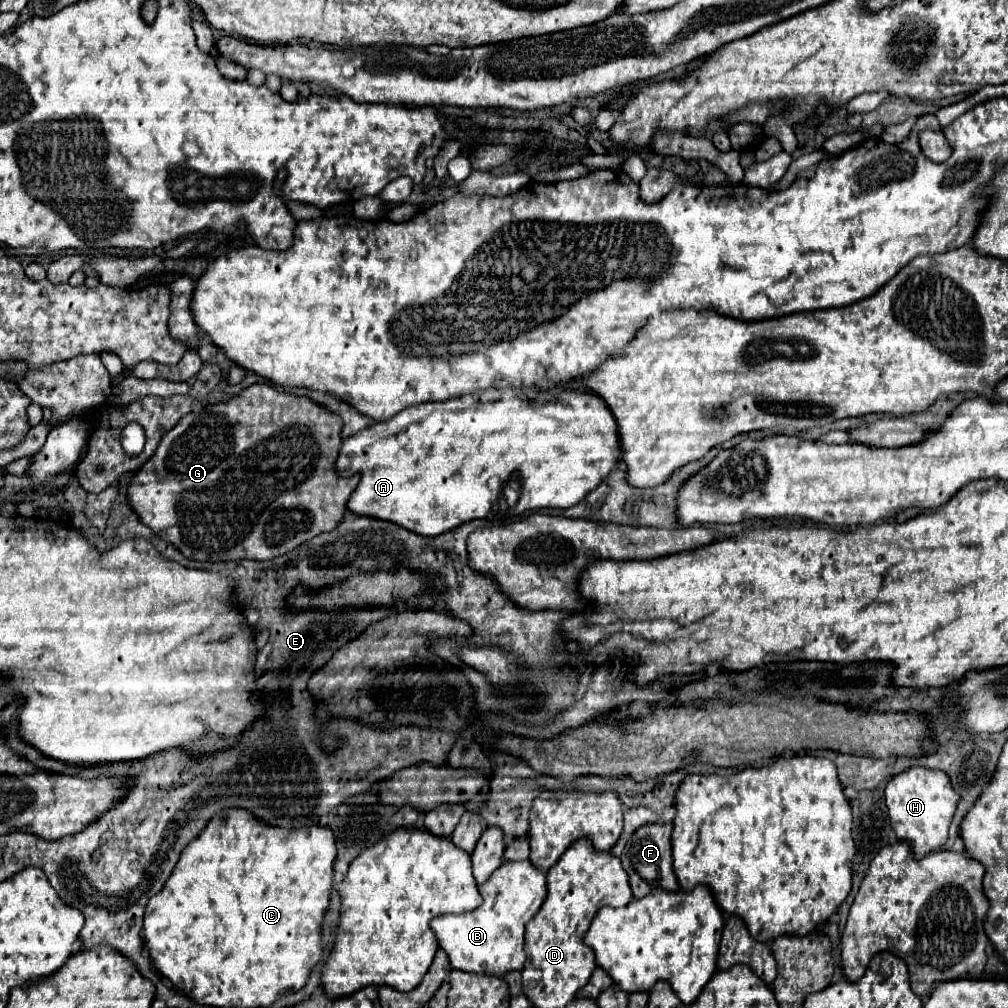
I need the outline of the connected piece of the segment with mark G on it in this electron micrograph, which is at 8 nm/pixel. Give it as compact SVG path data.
M251 384L227 402L185 414L161 438L149 462L133 476L127 494L129 506L145 526L193 560L229 562L283 556L299 544L331 532L349 512L347 502L359 480L343 480L335 470L343 442L341 430L341 416L323 404L307 396L277 392L269 384Z

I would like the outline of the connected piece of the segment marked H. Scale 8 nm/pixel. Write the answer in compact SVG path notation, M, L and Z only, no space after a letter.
M911 766L909 770L893 776L885 788L885 802L891 820L891 828L899 840L907 840L913 846L917 858L939 850L947 842L951 818L957 810L961 796L955 792L949 776L943 770Z

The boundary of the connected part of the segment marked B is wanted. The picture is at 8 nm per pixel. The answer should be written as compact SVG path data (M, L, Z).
M531 860L503 862L479 892L483 894L483 904L479 908L465 914L443 914L431 920L439 946L447 952L451 966L457 970L491 976L521 970L525 964L525 924L539 912L547 896L545 872Z

